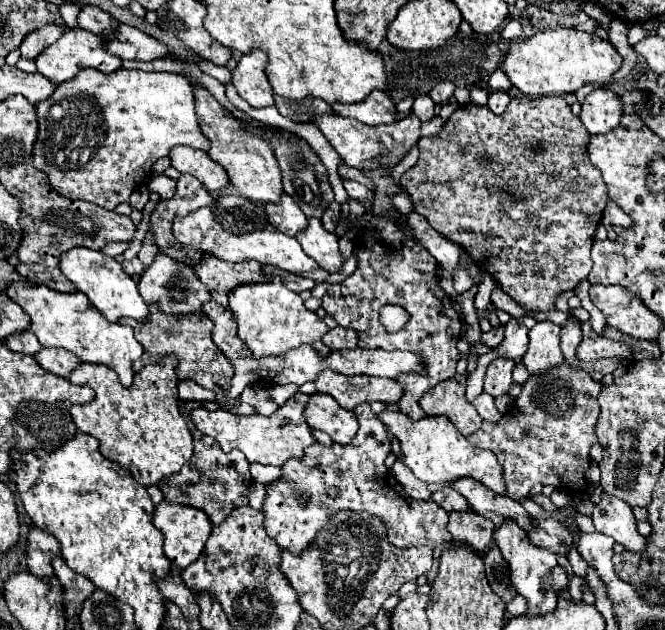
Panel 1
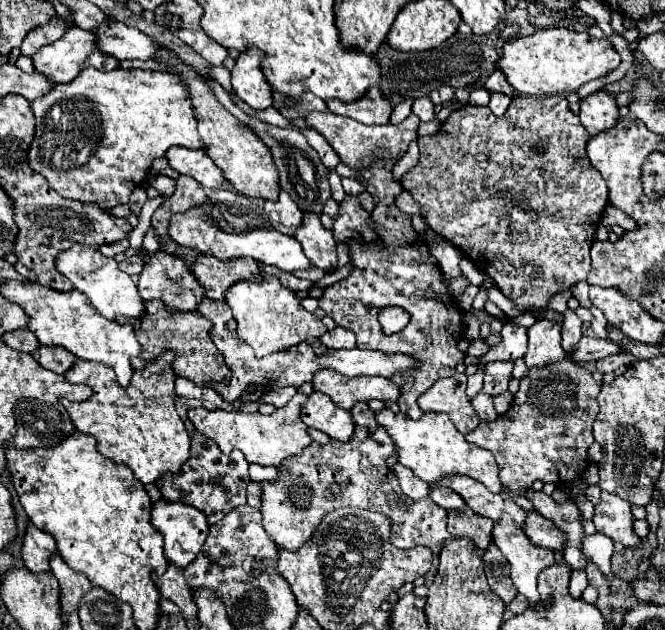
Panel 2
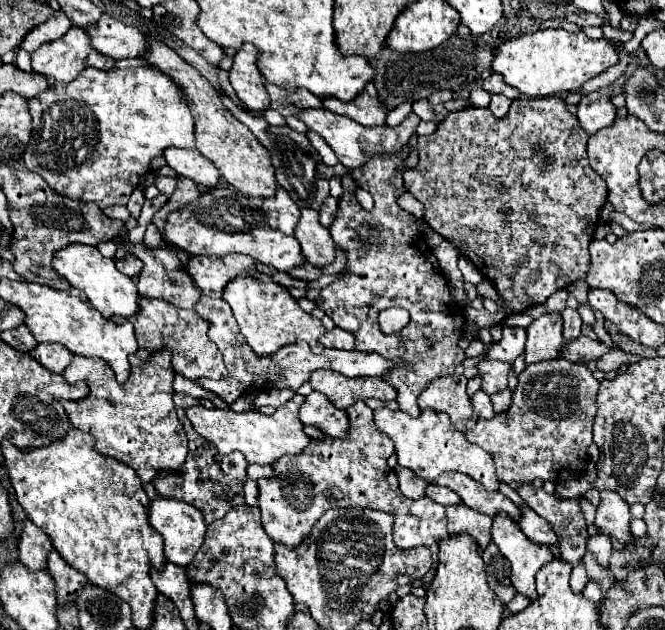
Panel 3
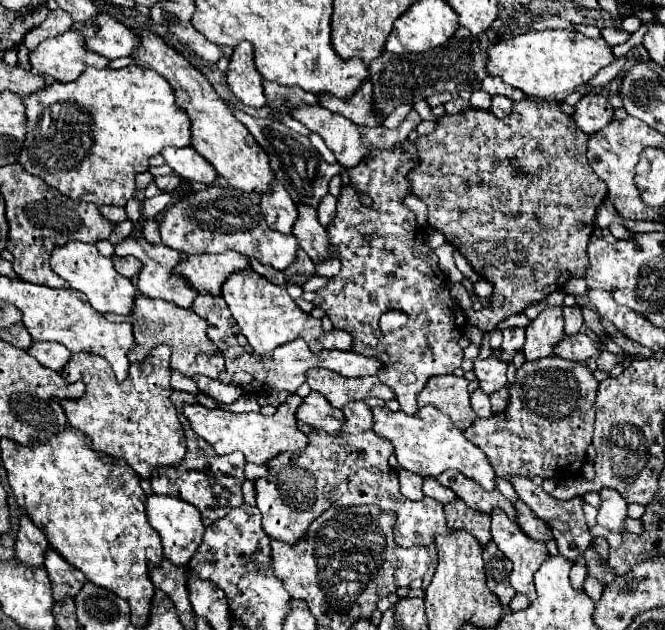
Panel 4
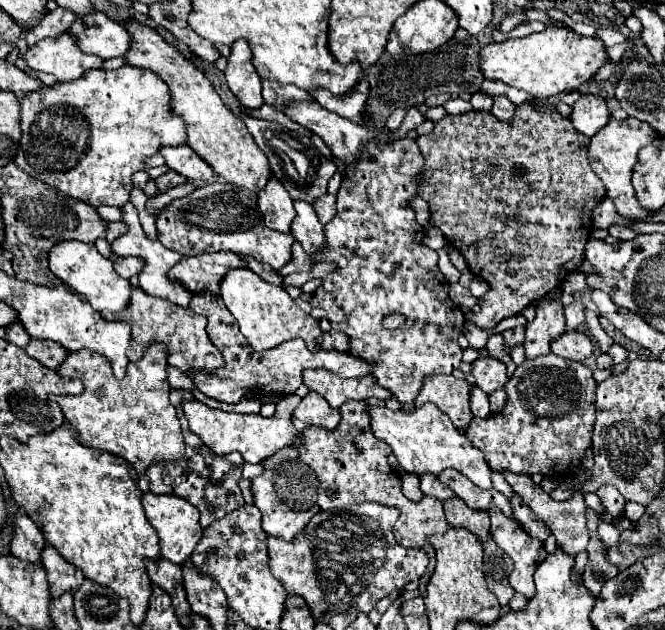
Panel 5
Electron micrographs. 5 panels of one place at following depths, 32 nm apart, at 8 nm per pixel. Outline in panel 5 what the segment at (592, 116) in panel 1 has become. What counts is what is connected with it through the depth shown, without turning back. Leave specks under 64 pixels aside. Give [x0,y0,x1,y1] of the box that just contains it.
[570,94,610,136]

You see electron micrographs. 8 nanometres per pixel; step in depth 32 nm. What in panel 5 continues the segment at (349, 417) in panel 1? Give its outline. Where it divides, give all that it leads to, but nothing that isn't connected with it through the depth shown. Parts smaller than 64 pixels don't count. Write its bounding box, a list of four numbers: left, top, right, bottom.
[294,394,342,430]

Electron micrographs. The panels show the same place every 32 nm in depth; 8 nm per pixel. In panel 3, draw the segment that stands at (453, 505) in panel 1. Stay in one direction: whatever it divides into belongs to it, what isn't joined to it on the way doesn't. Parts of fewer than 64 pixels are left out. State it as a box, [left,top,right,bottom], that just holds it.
[426,484,462,506]

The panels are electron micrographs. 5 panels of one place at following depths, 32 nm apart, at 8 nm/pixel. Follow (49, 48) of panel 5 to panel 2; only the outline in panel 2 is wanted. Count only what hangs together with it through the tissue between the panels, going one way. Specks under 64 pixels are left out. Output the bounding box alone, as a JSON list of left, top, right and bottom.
[32,26,120,84]

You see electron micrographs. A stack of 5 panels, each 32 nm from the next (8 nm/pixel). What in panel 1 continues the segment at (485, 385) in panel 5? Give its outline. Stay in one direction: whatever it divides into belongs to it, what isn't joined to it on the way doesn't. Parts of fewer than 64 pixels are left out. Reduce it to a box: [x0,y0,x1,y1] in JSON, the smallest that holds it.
[484,358,516,398]

